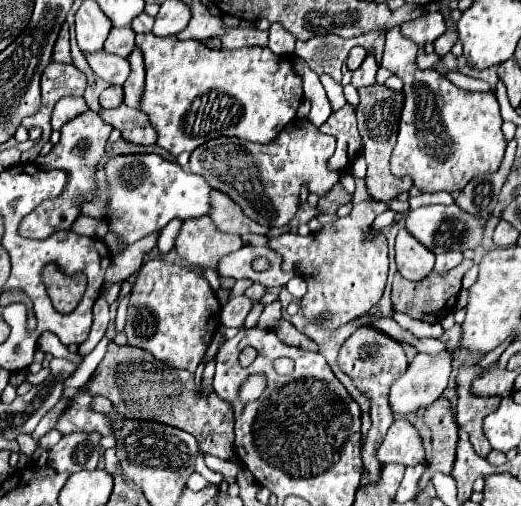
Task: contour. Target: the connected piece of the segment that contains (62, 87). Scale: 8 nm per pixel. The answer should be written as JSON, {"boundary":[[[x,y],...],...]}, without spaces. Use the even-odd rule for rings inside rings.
{"boundary":[[[51,61],[43,75],[41,75],[41,109],[23,119],[23,125],[29,127],[41,127],[43,129],[43,137],[33,150],[21,153],[21,163],[33,163],[39,156],[37,150],[41,149],[49,137],[51,137],[51,111],[55,107],[55,103],[65,97],[65,95],[83,95],[85,91],[85,75],[75,67],[75,65],[63,65],[63,63],[55,63]]]}

